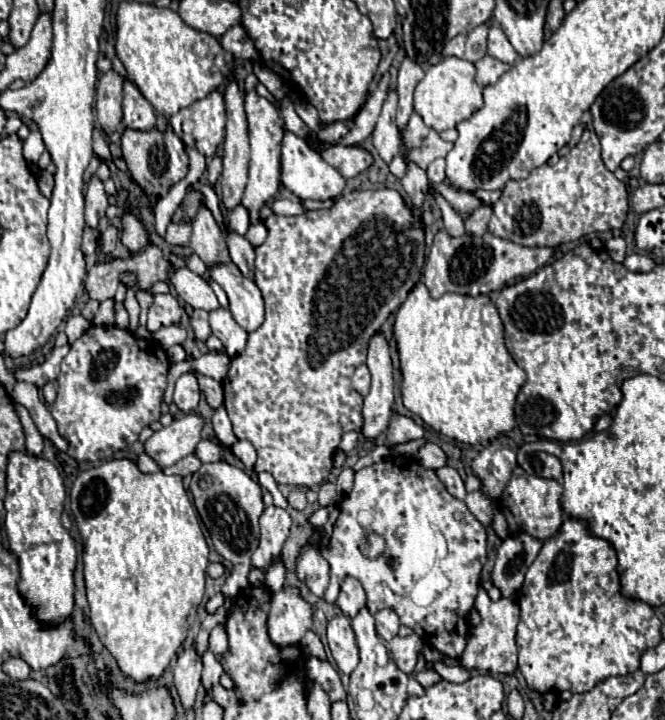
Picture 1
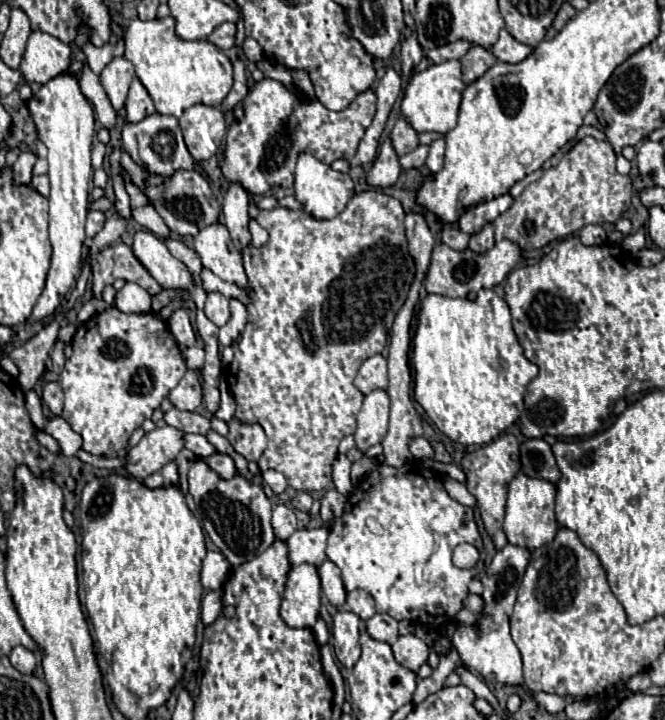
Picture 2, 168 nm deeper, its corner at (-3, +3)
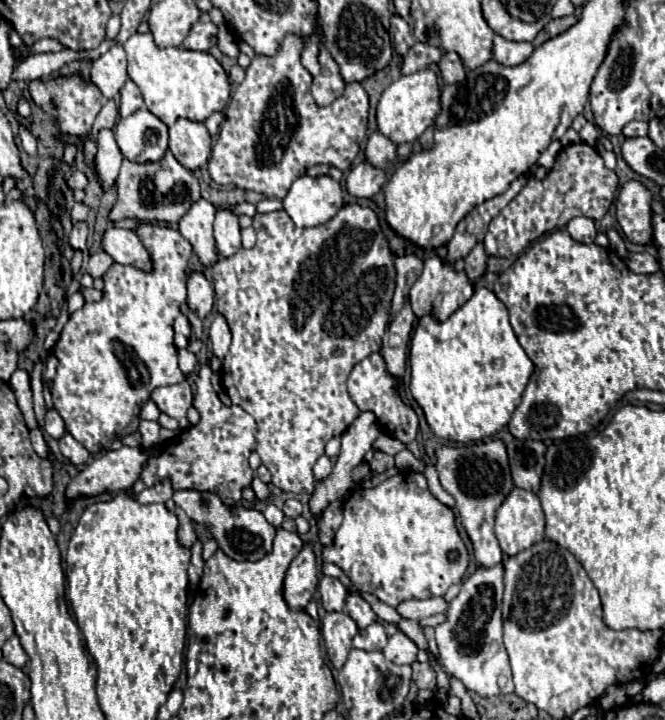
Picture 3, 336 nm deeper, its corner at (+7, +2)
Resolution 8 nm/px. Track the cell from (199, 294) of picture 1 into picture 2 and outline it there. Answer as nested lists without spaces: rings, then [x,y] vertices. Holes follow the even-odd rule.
[[[150,231],[134,233],[130,249],[136,255],[136,259],[144,265],[144,269],[162,287],[190,291],[190,287],[194,285],[190,271],[186,271],[186,267],[182,267],[182,263],[178,263],[178,259],[174,259],[170,255],[164,241],[160,237],[156,237],[154,233],[150,233]]]

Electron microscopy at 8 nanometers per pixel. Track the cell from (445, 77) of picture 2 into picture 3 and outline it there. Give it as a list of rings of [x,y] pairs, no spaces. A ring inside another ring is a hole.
[[[426,68],[410,76],[400,76],[384,90],[376,110],[376,122],[378,122],[378,130],[384,136],[388,136],[394,144],[402,144],[402,142],[416,142],[418,136],[436,122],[438,114],[440,114],[438,74]]]

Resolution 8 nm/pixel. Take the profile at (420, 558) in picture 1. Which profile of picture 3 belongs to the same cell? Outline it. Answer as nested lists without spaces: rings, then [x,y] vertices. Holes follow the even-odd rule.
[[[398,472],[374,488],[356,488],[344,506],[344,522],[334,534],[332,544],[322,546],[322,560],[340,566],[352,582],[354,592],[368,592],[380,602],[396,608],[404,600],[424,600],[432,596],[444,596],[452,584],[460,584],[468,568],[468,550],[458,534],[452,508],[438,502],[428,486],[426,478],[418,472]],[[458,550],[458,562],[448,560],[448,552]]]

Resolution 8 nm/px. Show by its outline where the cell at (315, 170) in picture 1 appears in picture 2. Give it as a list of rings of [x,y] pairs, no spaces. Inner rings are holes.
[[[302,153],[296,165],[296,183],[294,183],[294,197],[302,203],[302,211],[312,215],[314,219],[332,219],[340,211],[344,211],[346,203],[354,195],[354,183],[350,175],[334,171],[330,165],[324,165],[310,153]]]

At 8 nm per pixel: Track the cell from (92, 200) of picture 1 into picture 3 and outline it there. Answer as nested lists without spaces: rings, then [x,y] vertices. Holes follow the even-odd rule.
[[[84,220],[76,222],[74,228],[72,228],[72,234],[70,234],[70,246],[74,250],[84,250],[86,248],[86,238],[88,238],[88,224]]]

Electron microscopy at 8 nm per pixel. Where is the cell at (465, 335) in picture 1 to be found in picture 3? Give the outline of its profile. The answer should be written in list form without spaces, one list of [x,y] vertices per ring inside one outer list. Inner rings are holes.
[[[476,286],[474,296],[448,320],[438,320],[434,314],[426,314],[418,320],[410,342],[410,368],[410,392],[424,410],[428,426],[438,438],[450,442],[480,440],[504,428],[520,404],[522,392],[534,372],[534,364],[512,332],[506,306],[484,286]]]

